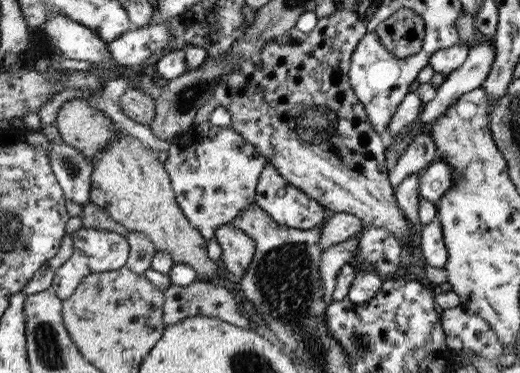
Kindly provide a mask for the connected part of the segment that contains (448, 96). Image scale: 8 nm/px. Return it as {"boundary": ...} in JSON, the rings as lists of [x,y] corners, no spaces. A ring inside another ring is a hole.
{"boundary":[[[492,41],[482,42],[470,48],[464,63],[447,76],[445,83],[437,89],[434,99],[424,105],[420,123],[432,125],[434,119],[438,119],[438,115],[442,115],[458,97],[481,88],[490,72],[494,56],[496,47]]]}

